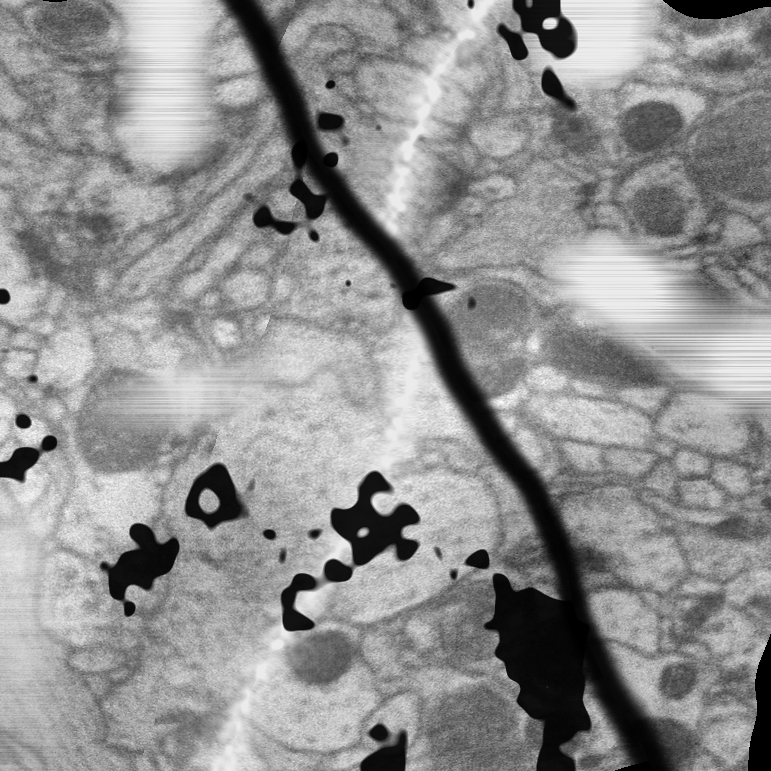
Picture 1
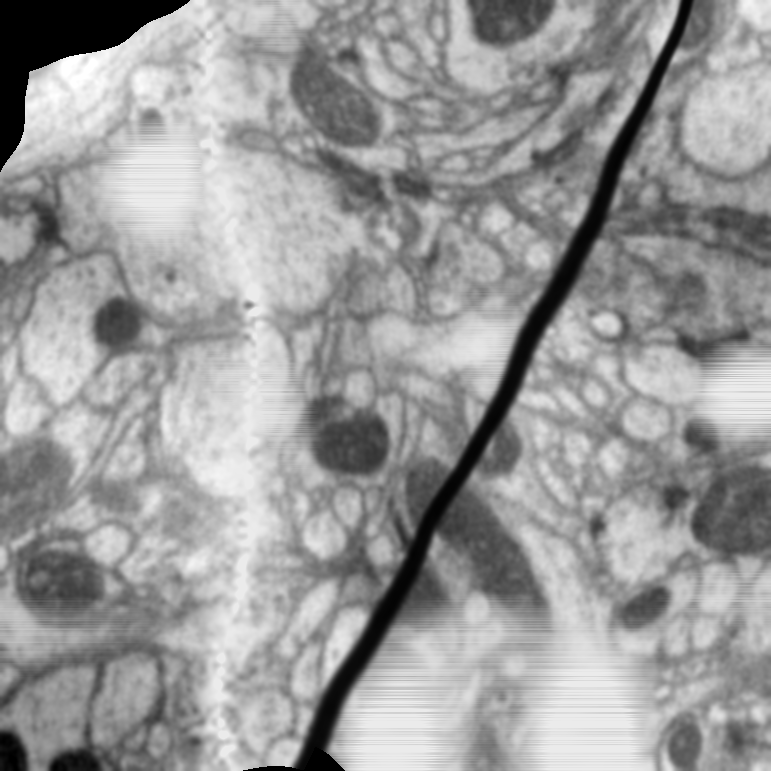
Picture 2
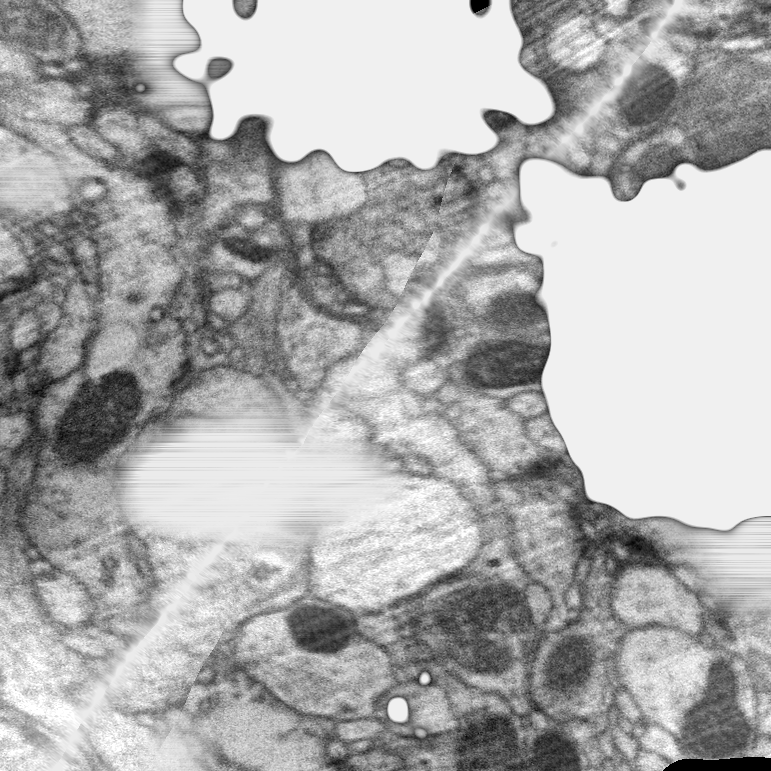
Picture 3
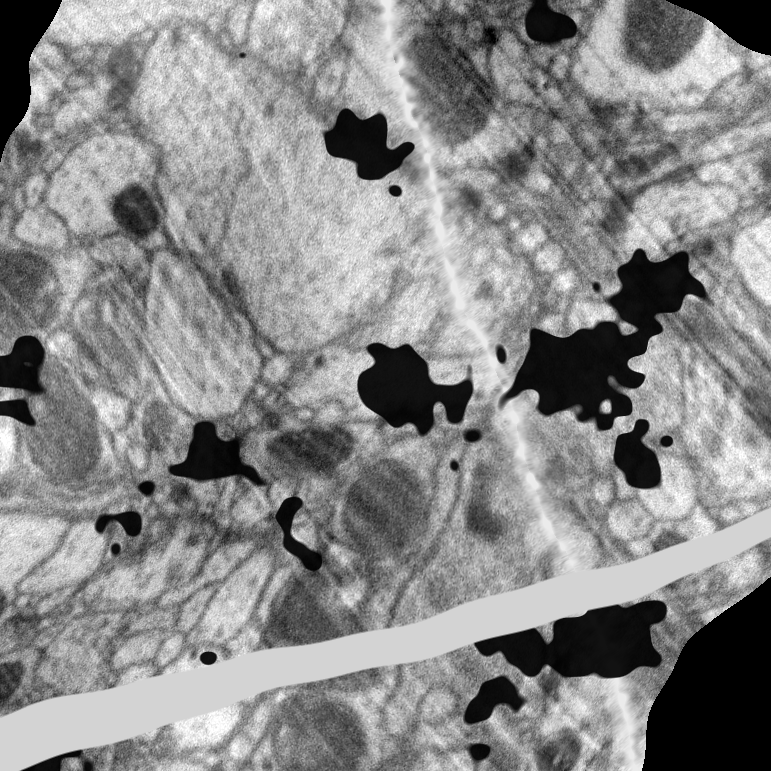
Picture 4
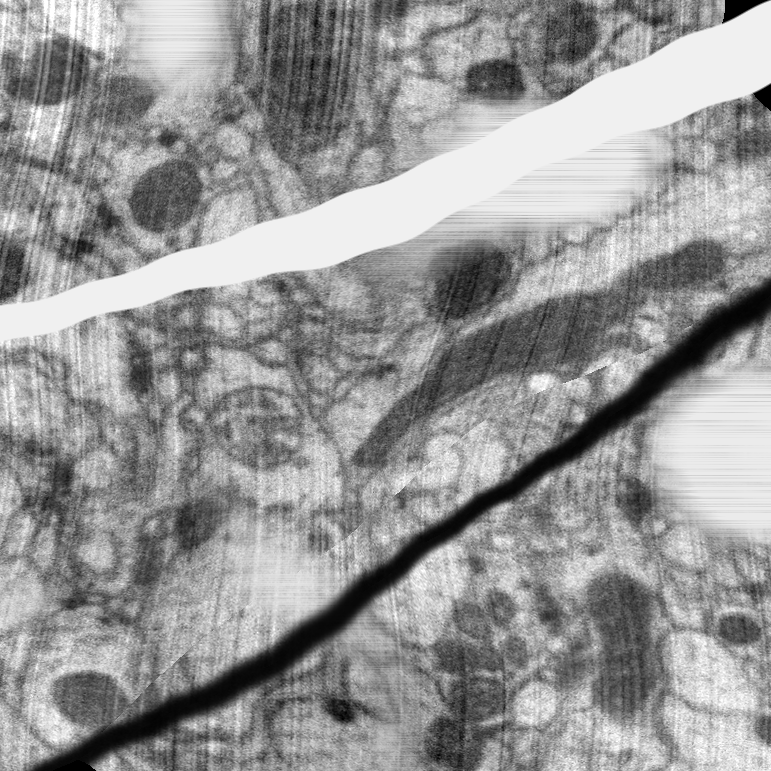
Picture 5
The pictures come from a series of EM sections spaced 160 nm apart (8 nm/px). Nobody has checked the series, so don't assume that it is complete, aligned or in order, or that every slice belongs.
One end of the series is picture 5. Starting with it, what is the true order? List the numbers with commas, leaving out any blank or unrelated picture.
5, 2, 4, 1, 3

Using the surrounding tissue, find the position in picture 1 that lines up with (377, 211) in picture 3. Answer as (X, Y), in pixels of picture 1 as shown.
(374, 174)

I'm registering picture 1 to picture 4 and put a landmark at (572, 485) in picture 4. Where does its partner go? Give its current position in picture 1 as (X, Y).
(442, 161)

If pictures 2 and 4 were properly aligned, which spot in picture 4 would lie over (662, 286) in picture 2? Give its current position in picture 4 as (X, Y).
(687, 401)

